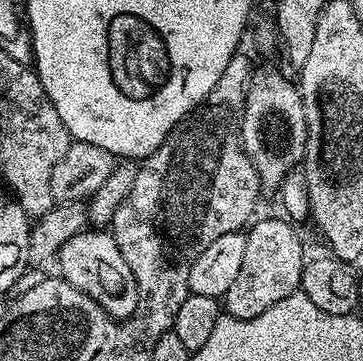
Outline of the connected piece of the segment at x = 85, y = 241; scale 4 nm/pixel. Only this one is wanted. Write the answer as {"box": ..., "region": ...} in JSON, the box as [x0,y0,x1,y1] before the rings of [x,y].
{"box":[55,230,139,320],"region":[[[84,230],[76,233],[57,253],[55,264],[61,267],[60,279],[66,280],[72,288],[83,290],[87,298],[99,302],[112,319],[128,320],[135,314],[139,302],[137,279],[120,253],[112,231]]]}

